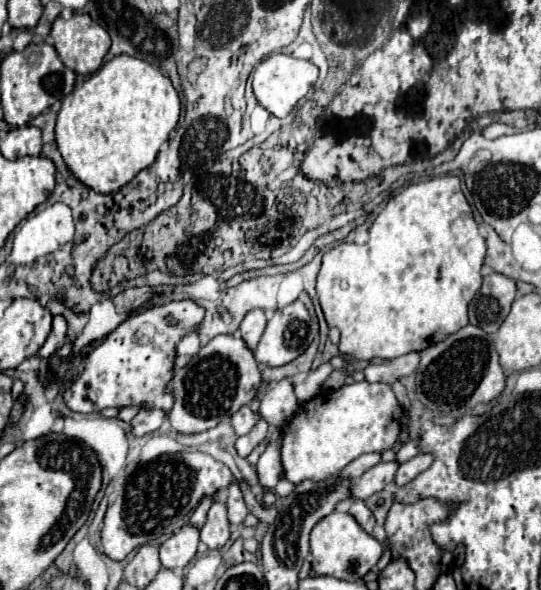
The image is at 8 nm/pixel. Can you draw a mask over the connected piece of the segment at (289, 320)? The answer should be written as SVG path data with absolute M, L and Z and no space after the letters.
M296 300L284 308L278 308L274 312L274 316L268 320L266 330L254 350L254 358L256 358L256 362L268 364L268 366L284 366L306 352L306 348L314 340L314 334L316 334L316 330L312 328L312 318L310 318L306 306L300 300Z

